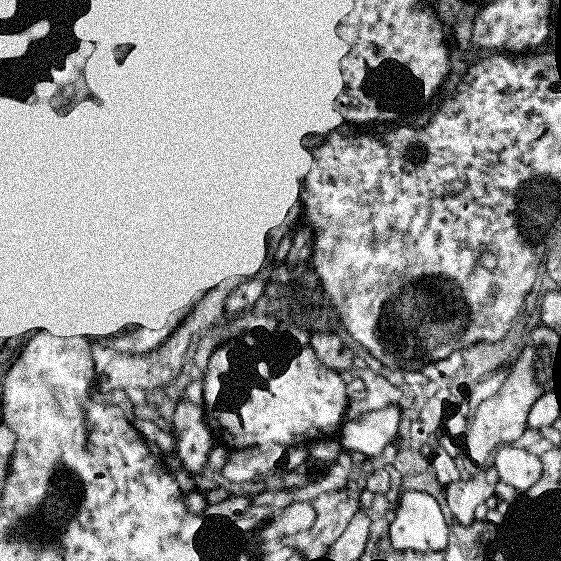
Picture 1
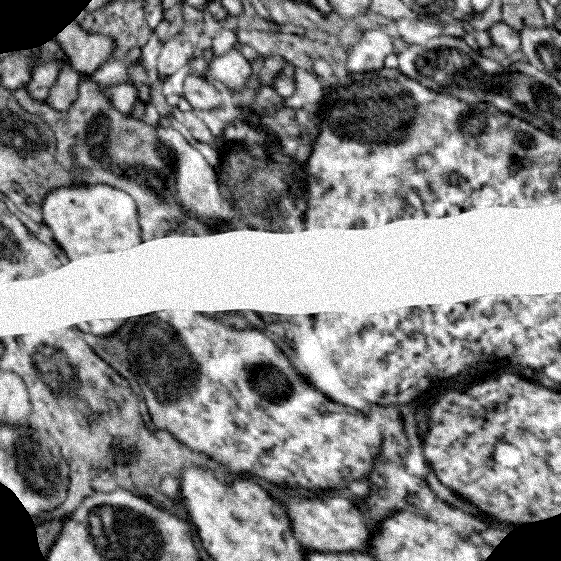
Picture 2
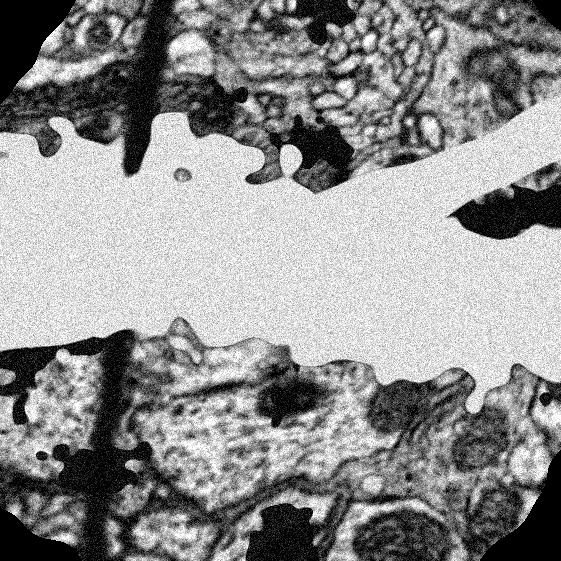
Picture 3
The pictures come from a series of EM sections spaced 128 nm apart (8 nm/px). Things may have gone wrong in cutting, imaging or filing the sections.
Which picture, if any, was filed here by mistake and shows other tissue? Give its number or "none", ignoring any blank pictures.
none

